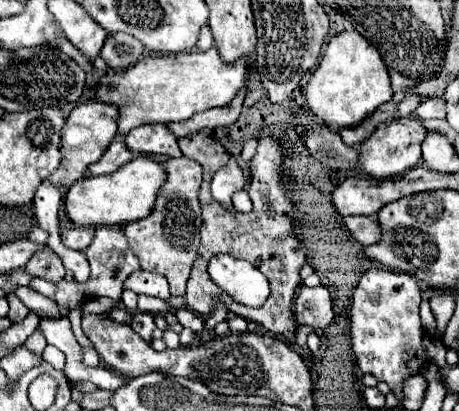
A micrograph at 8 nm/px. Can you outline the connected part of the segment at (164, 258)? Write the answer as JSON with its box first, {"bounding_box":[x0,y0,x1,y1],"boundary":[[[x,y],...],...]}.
{"bounding_box":[123,157,203,297],"boundary":[[[187,157],[169,159],[163,163],[163,167],[167,171],[167,181],[157,195],[153,213],[147,219],[139,219],[125,225],[123,233],[129,239],[133,253],[139,257],[141,269],[155,271],[167,277],[171,295],[179,297],[179,295],[185,295],[185,285],[201,245],[201,239],[199,239],[201,209],[197,203],[197,195],[199,195],[203,171],[199,163]]]}

